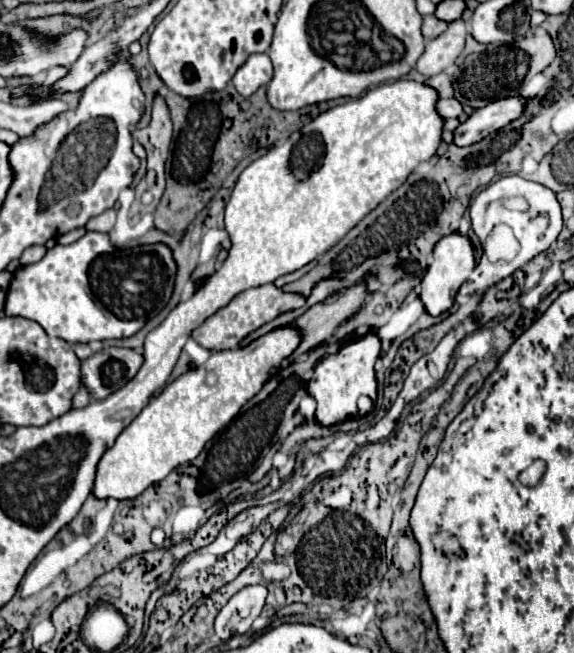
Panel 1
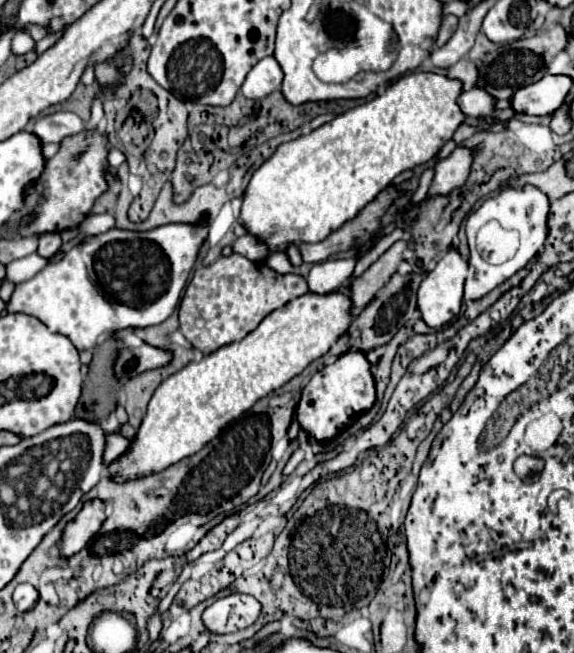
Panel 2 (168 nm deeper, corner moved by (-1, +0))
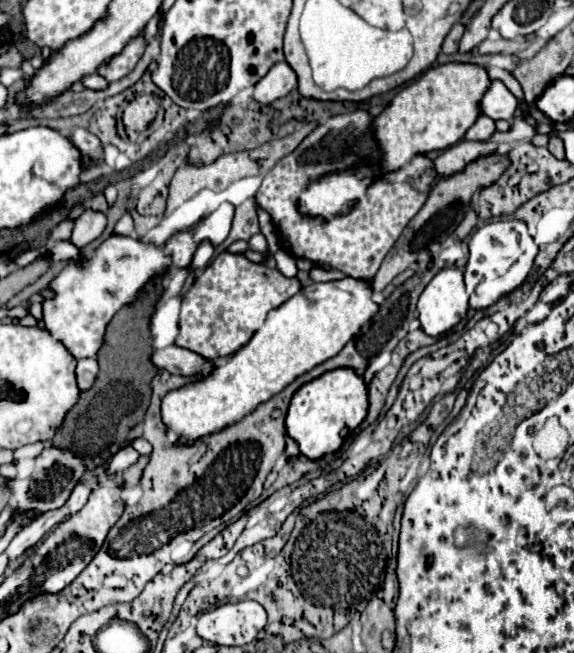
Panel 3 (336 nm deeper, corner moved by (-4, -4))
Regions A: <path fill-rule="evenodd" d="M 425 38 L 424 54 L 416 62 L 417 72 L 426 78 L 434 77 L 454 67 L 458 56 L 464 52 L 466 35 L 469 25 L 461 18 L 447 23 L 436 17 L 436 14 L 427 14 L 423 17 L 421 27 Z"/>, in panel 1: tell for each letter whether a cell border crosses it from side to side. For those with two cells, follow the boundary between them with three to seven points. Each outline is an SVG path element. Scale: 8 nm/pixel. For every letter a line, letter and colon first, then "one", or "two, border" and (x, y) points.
A: two, border (449, 23), (437, 36), (425, 40)

